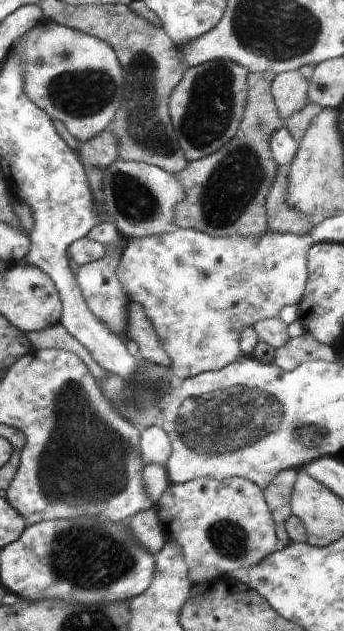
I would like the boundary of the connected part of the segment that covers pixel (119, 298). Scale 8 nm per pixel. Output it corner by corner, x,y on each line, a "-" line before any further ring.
111,220
101,223
95,227
95,231
91,231
89,235
95,242
107,245
107,254
102,259
96,260
87,265
81,265
77,269
77,279
79,289
85,299
87,307
91,313
105,323
117,337
122,337
127,331
127,323
130,322
130,316
127,315
127,309
130,306
130,296
127,295
126,289
123,288
122,281
118,277
119,261
121,261
121,254
119,253
119,241
121,241
121,233
115,227

